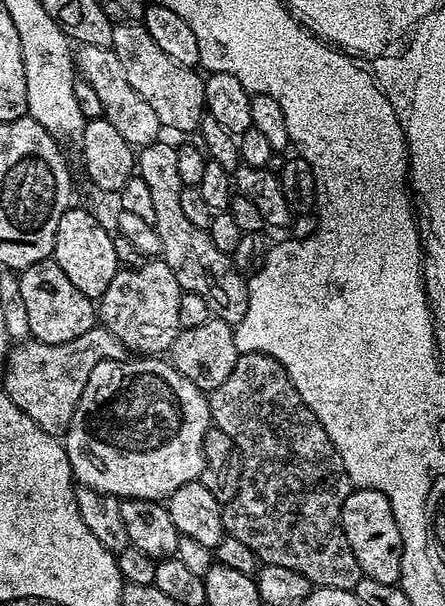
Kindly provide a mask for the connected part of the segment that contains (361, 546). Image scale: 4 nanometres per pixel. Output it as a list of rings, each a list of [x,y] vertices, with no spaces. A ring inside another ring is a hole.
[[[356,488],[349,491],[346,502],[342,502],[340,521],[346,534],[346,542],[350,542],[354,558],[358,558],[361,573],[374,582],[399,584],[404,547],[398,522],[394,522],[394,510],[390,510],[386,494],[373,488]]]

